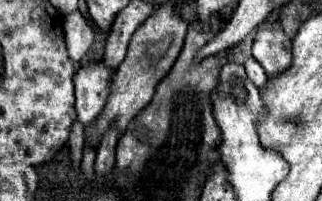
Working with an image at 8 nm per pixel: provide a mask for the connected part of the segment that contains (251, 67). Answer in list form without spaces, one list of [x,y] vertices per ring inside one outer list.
[[[250,57],[246,63],[244,63],[244,67],[246,67],[246,73],[248,73],[248,79],[258,87],[258,89],[262,89],[262,85],[266,83],[266,73],[264,73],[264,69],[262,69],[262,65],[254,59],[254,57]]]

